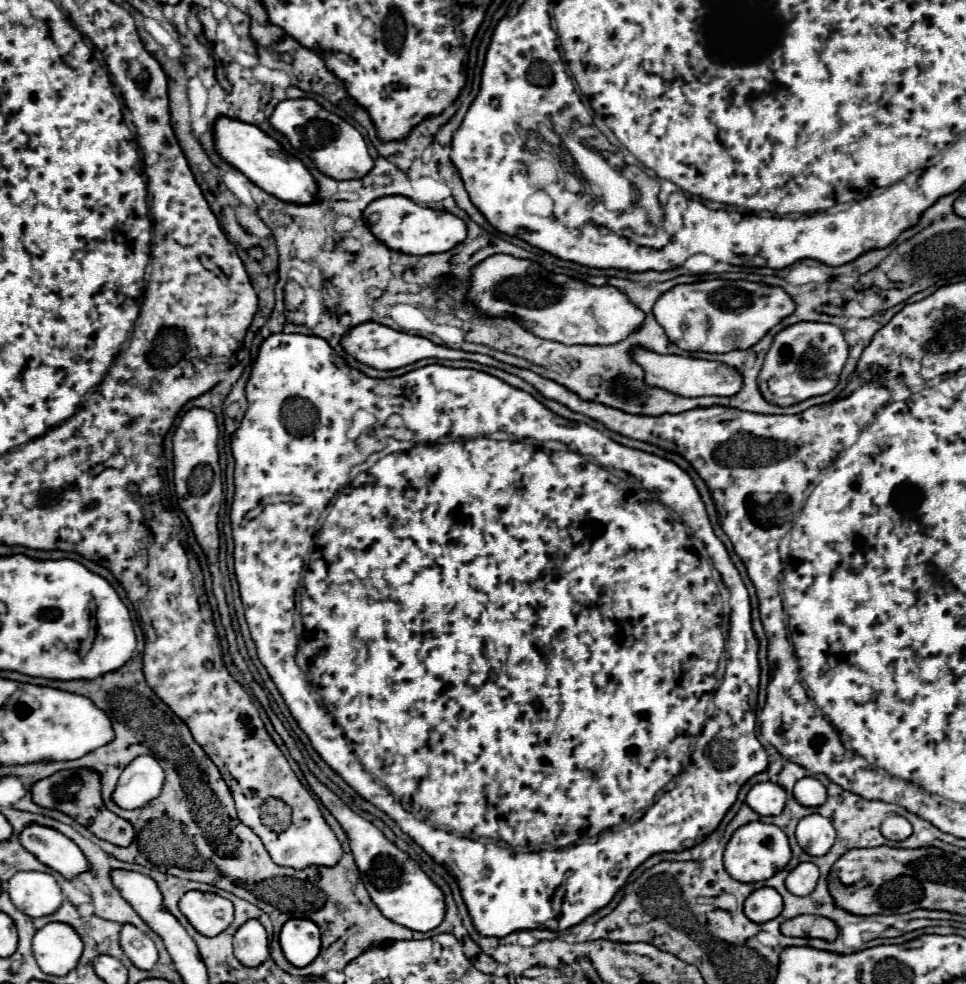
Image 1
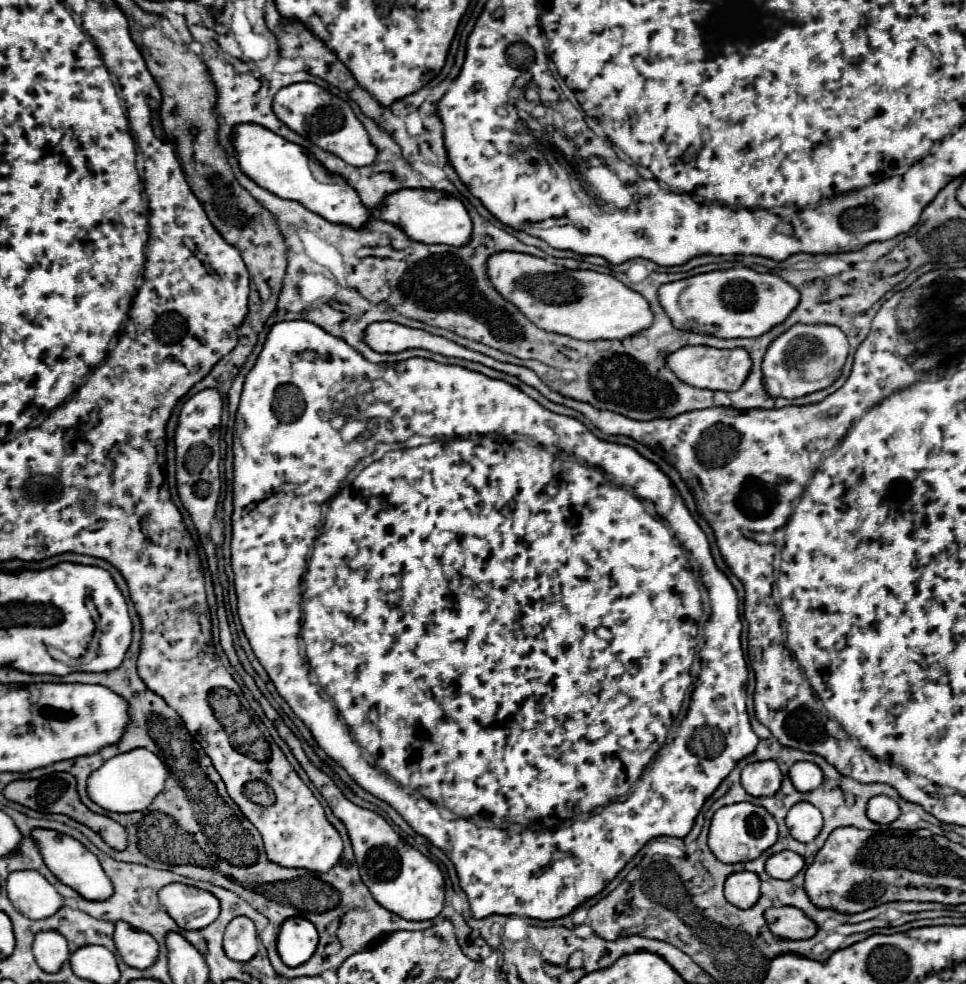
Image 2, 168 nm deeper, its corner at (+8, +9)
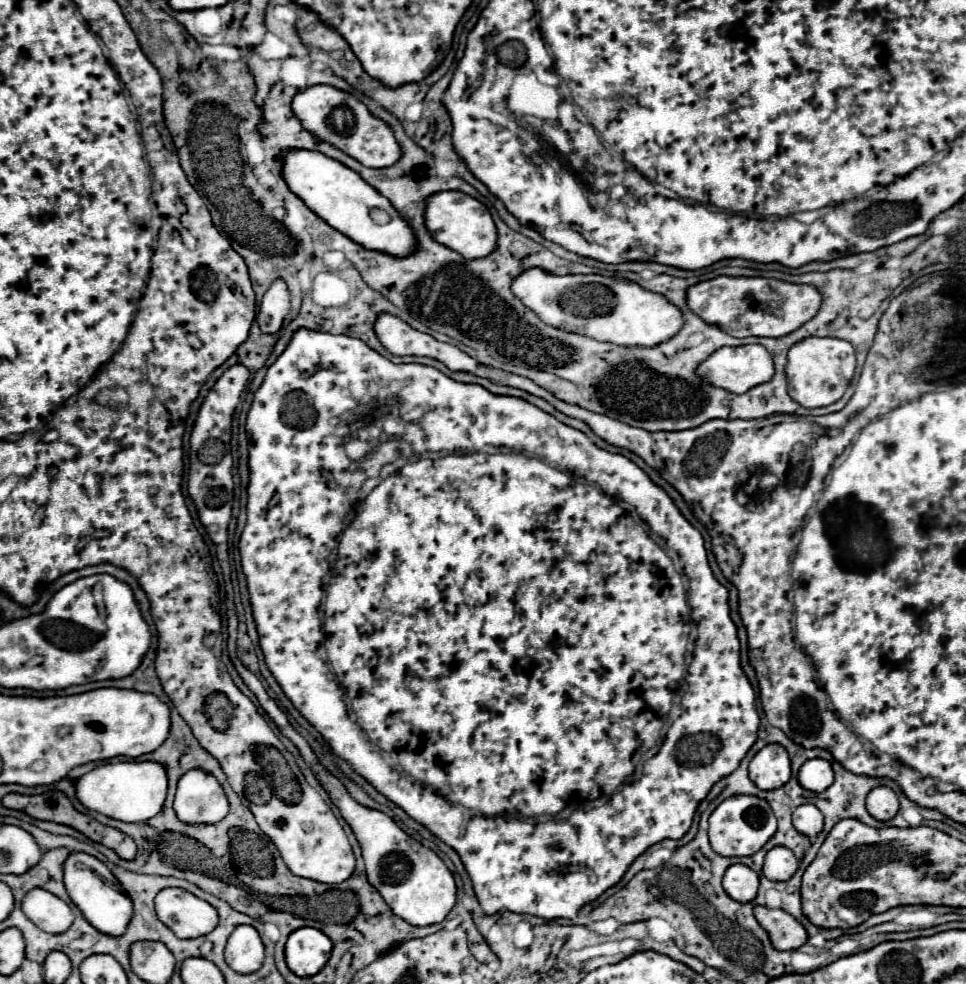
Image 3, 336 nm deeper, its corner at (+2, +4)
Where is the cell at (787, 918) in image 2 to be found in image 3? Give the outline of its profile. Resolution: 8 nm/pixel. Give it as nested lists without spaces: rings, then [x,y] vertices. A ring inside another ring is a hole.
[[[763,905],[753,907],[755,919],[769,933],[769,939],[779,951],[799,949],[807,941],[807,933],[797,919],[793,919],[783,909],[767,909]]]

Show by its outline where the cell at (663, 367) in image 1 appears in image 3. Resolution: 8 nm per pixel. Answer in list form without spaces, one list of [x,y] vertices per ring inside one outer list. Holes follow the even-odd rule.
[[[743,345],[743,347],[721,347],[717,349],[701,367],[697,369],[701,379],[707,383],[713,383],[715,387],[733,391],[733,393],[745,393],[755,385],[767,383],[775,375],[775,365],[771,353],[763,345]]]

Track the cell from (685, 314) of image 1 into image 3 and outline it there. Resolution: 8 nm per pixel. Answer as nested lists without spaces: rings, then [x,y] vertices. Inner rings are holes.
[[[718,276],[701,281],[687,291],[691,311],[697,311],[701,319],[713,323],[733,337],[783,337],[803,323],[813,319],[823,303],[821,293],[813,285],[795,285],[779,279],[763,277]]]

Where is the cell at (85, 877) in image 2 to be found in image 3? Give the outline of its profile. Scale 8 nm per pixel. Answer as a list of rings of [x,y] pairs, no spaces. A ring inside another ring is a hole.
[[[71,853],[65,861],[65,887],[71,901],[83,913],[83,917],[101,933],[109,937],[121,937],[133,917],[133,903],[121,889],[115,875],[95,857],[87,853]]]

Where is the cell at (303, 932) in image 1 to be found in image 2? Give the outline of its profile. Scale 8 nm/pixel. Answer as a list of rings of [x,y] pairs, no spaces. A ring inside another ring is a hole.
[[[287,918],[279,930],[277,950],[287,966],[299,966],[311,958],[319,942],[315,926],[305,918]]]

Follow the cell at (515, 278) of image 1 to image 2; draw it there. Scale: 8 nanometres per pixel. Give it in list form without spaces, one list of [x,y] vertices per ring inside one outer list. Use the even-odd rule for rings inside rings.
[[[497,252],[487,260],[487,276],[493,288],[537,328],[575,340],[623,340],[653,322],[647,300],[609,274],[567,270],[545,258],[521,252]]]

